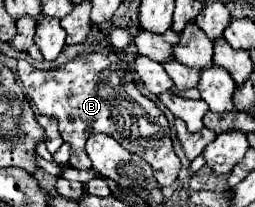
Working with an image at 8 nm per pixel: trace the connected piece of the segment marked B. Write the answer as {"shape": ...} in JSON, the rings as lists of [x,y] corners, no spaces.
{"shape":[[[110,49],[78,55],[56,71],[38,71],[26,61],[18,61],[18,75],[38,113],[58,121],[62,139],[72,147],[72,155],[68,159],[70,167],[90,169],[92,161],[88,159],[84,145],[90,135],[106,133],[130,153],[140,155],[154,169],[154,177],[160,185],[170,185],[176,181],[180,173],[180,159],[172,149],[166,117],[152,99],[138,91],[130,71],[114,73]]]}

